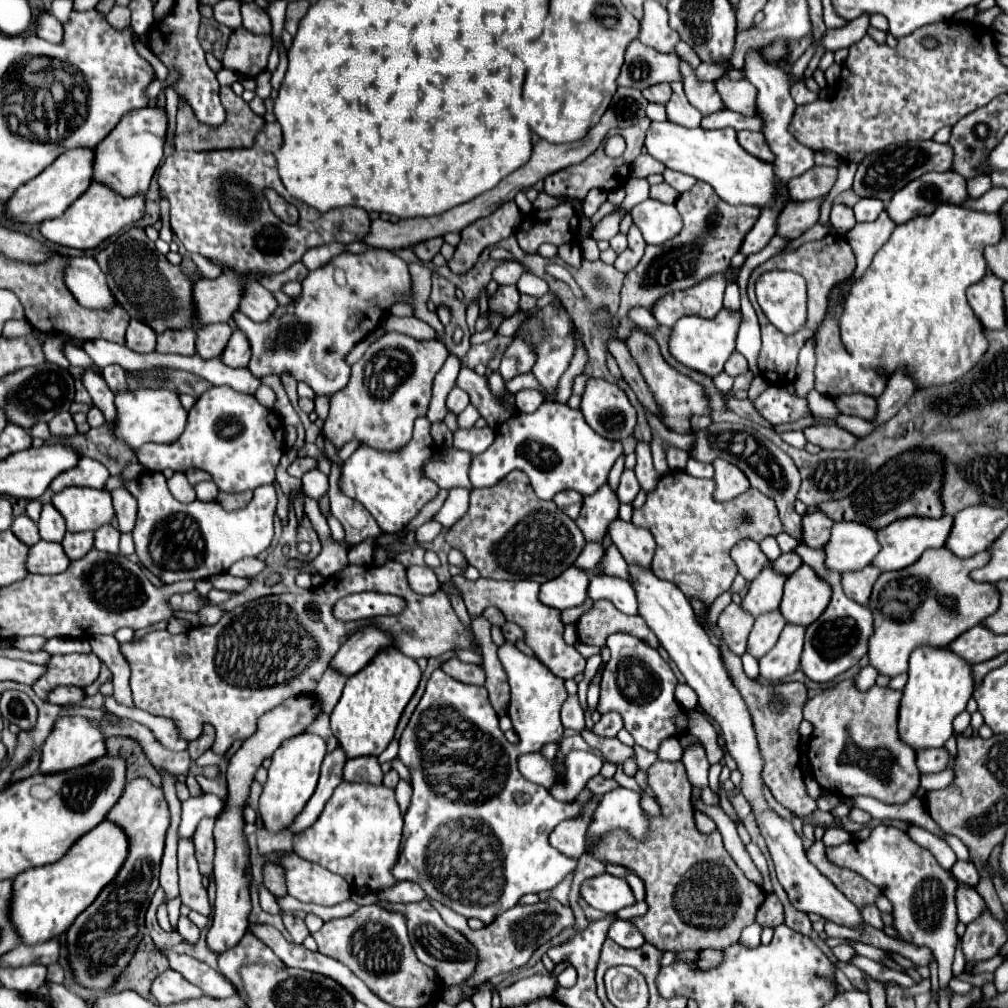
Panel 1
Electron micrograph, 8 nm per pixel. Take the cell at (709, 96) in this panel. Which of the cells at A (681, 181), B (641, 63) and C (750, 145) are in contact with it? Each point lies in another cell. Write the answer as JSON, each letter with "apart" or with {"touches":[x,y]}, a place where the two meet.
{"A":"apart","B":{"touches":[681,71]},"C":"apart"}

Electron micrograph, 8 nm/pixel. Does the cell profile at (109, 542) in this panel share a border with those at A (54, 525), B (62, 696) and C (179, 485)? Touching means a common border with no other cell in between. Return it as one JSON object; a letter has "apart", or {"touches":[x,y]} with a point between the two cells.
{"A":"apart","B":"apart","C":"apart"}

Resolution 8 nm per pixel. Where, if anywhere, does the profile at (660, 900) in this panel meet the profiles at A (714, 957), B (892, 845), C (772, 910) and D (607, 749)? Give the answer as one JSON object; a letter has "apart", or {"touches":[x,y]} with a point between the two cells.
{"A":{"touches":[711,948]},"B":"apart","C":{"touches":[760,906]},"D":"apart"}

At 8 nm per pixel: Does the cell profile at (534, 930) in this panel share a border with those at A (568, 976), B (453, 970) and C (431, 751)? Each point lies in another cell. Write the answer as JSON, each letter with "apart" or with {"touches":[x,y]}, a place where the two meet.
{"A":"apart","B":{"touches":[459,932]},"C":{"touches":[449,907]}}

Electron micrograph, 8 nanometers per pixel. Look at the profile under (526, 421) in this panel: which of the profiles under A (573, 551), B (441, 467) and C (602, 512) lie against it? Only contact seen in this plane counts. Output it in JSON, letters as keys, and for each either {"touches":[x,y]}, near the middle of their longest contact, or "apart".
{"A":{"touches":[526,475]},"B":{"touches":[468,473]},"C":{"touches":[595,491]}}

